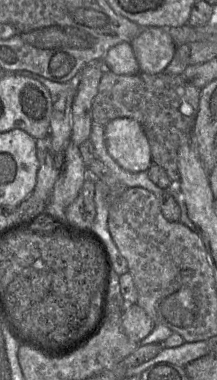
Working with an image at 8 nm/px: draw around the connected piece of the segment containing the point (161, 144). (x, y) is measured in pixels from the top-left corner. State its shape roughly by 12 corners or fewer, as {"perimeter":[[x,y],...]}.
{"perimeter":[[106,69],[92,120],[136,120],[179,182],[200,90],[182,75]]}

